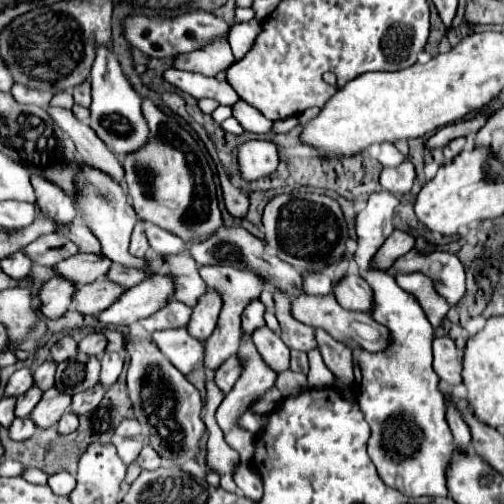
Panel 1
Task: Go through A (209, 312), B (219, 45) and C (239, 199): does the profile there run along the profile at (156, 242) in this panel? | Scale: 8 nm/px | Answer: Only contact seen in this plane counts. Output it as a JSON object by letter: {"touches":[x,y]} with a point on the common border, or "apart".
{"A":"apart","B":"apart","C":"apart"}

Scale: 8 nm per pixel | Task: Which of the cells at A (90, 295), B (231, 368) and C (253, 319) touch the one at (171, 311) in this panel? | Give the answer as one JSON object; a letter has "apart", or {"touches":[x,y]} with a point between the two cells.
{"A":"apart","B":"apart","C":"apart"}

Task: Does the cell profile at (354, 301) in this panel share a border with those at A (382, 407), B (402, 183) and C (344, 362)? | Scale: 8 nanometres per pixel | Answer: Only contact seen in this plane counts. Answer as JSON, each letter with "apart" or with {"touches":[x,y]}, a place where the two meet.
{"A":{"touches":[370,289]},"B":"apart","C":"apart"}

